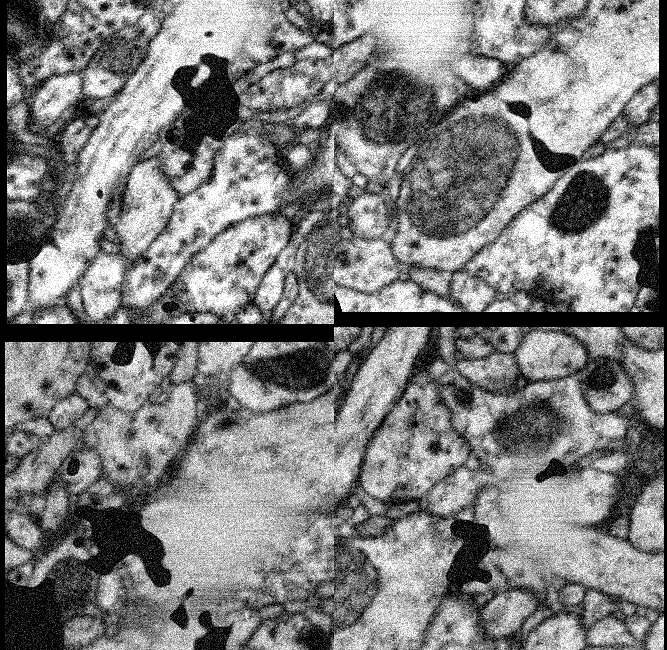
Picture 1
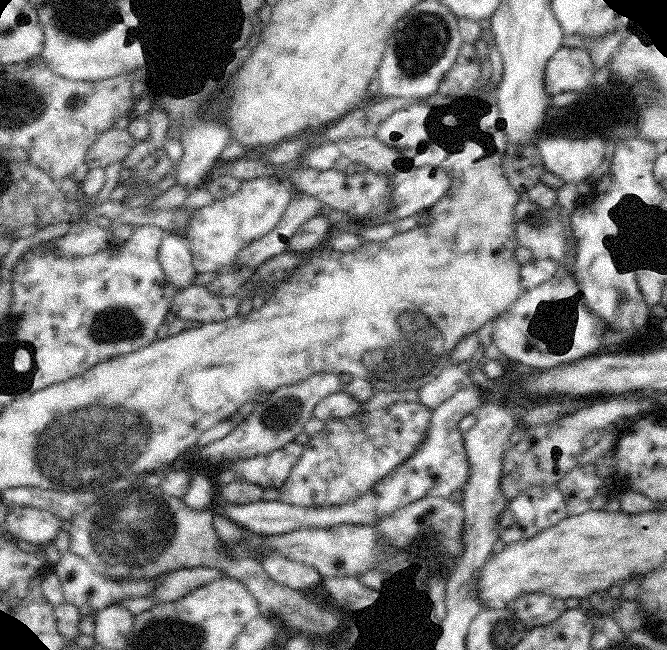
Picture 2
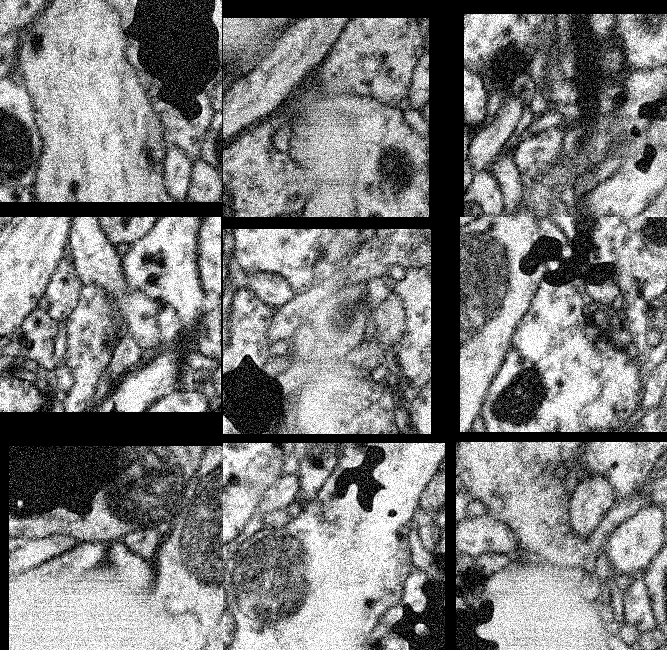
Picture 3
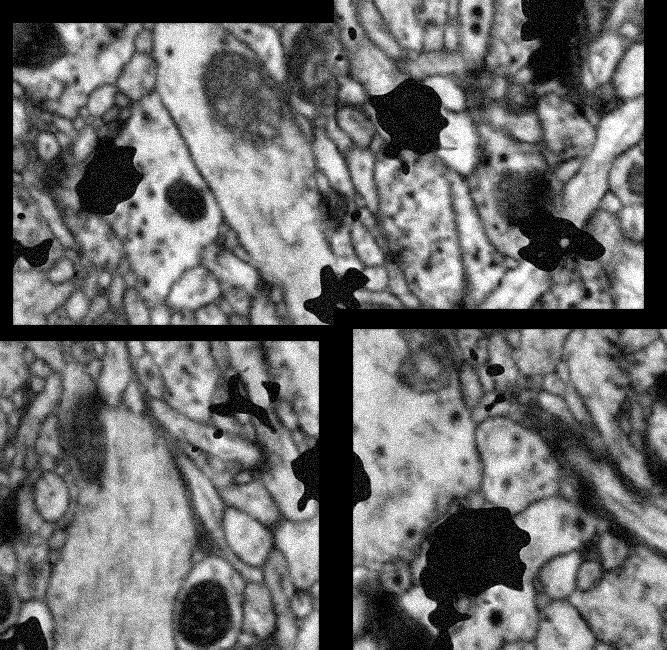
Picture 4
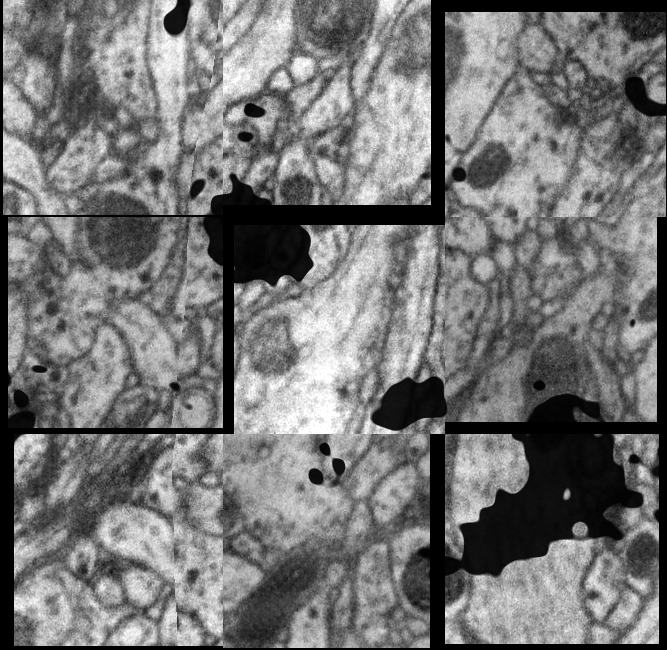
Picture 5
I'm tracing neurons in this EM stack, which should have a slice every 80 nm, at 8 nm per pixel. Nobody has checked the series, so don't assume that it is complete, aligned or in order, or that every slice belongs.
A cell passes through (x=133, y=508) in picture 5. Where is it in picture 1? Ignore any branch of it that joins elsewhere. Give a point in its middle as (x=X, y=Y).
(x=541, y=431)

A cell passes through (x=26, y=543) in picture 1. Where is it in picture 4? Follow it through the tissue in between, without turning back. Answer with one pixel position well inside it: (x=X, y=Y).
(x=198, y=287)

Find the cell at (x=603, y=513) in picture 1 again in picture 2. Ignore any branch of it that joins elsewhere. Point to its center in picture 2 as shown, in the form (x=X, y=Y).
(x=571, y=160)

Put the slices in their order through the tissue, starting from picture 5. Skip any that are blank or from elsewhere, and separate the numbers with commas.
5, 4, 2, 3, 1

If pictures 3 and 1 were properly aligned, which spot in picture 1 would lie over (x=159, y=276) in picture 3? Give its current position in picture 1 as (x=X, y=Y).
(x=256, y=168)

